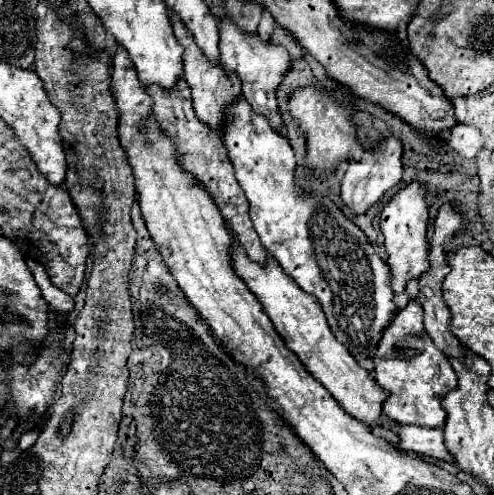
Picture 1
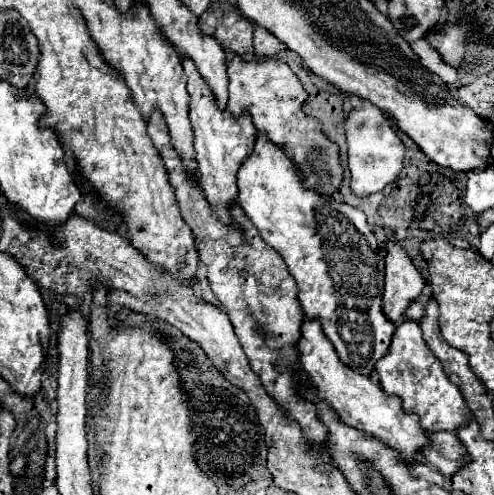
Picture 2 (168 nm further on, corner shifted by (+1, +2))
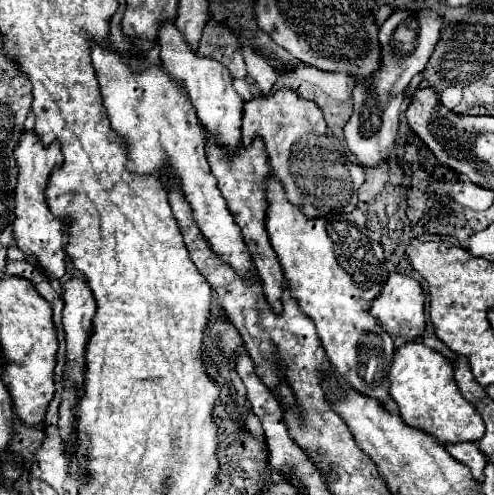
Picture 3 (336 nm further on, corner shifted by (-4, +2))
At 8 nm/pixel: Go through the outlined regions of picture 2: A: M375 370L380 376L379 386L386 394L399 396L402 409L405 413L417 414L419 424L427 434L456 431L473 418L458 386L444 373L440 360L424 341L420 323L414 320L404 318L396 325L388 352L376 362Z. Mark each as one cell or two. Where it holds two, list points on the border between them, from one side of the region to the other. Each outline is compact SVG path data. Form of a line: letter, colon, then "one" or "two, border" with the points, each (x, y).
A: one

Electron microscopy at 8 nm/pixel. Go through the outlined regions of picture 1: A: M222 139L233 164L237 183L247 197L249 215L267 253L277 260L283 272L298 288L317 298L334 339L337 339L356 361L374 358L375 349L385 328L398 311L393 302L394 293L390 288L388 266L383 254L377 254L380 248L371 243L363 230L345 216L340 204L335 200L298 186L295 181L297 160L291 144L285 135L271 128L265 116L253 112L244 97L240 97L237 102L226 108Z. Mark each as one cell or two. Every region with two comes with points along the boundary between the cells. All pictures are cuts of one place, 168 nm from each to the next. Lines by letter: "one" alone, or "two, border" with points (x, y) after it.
A: one

